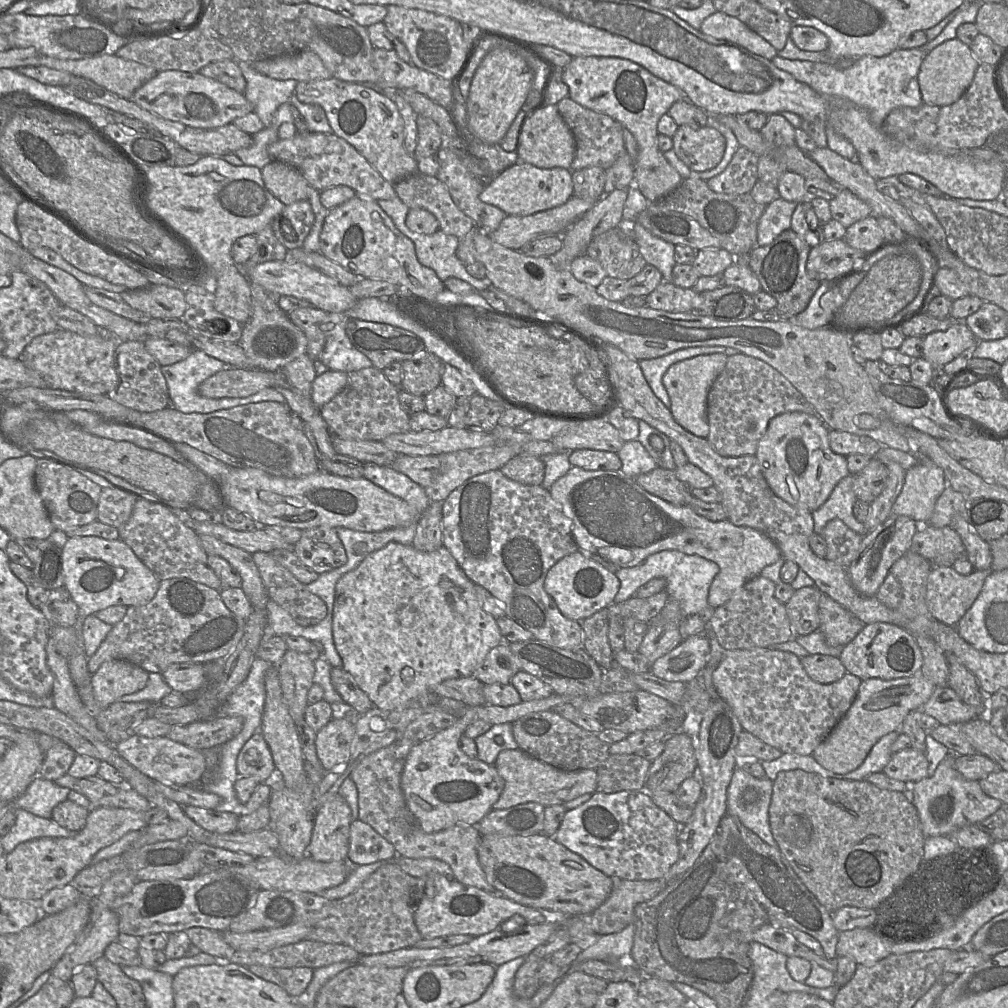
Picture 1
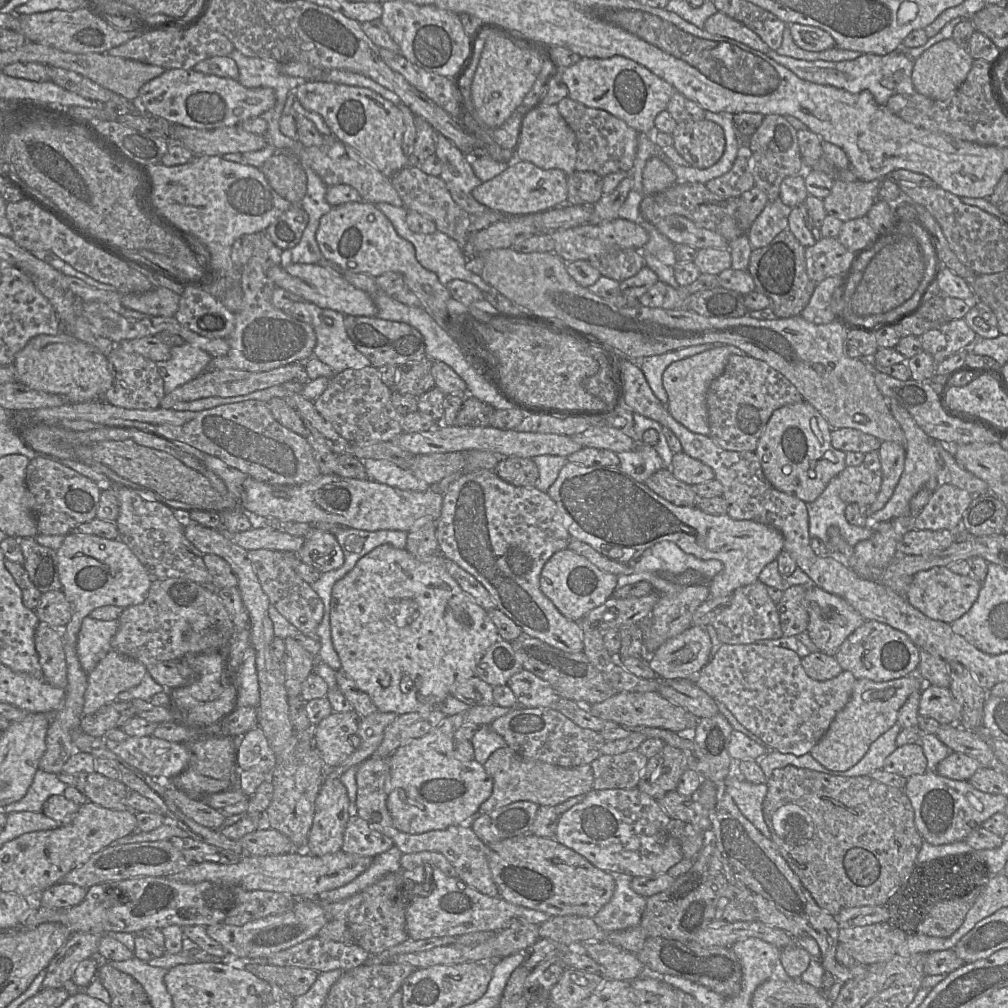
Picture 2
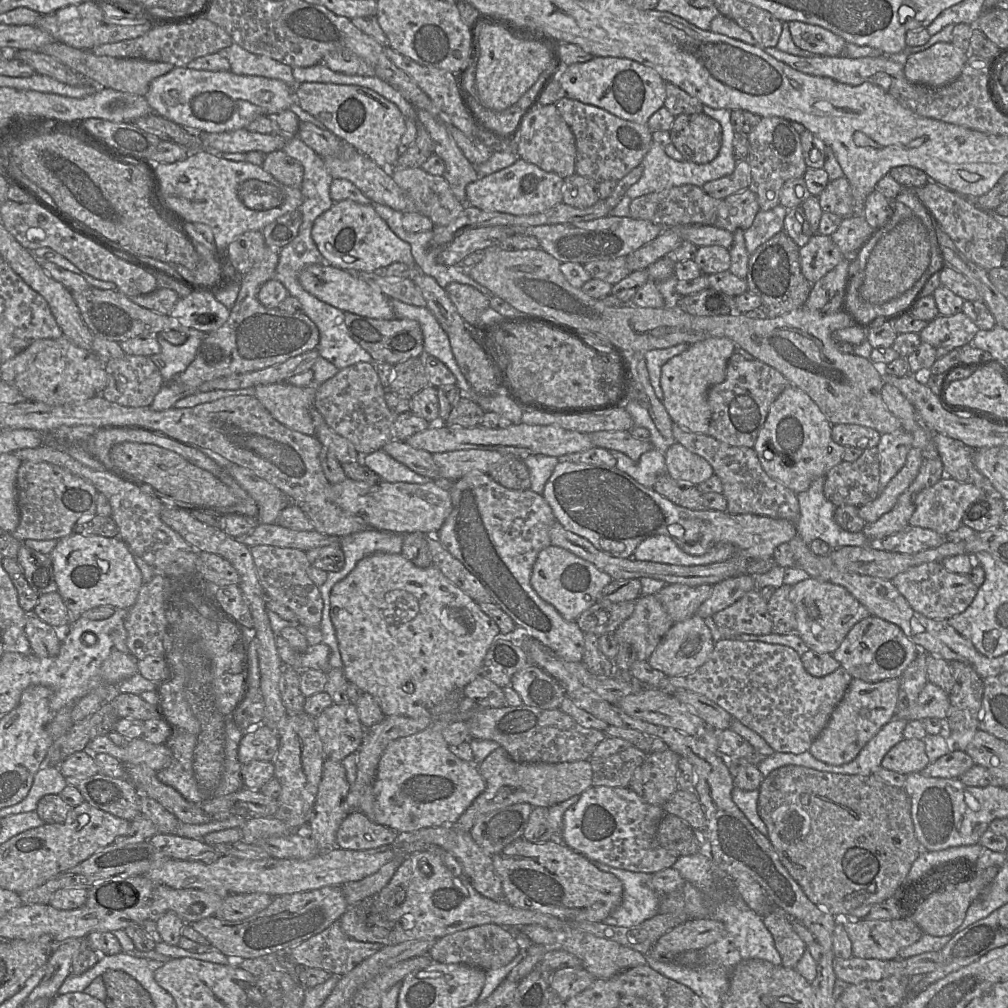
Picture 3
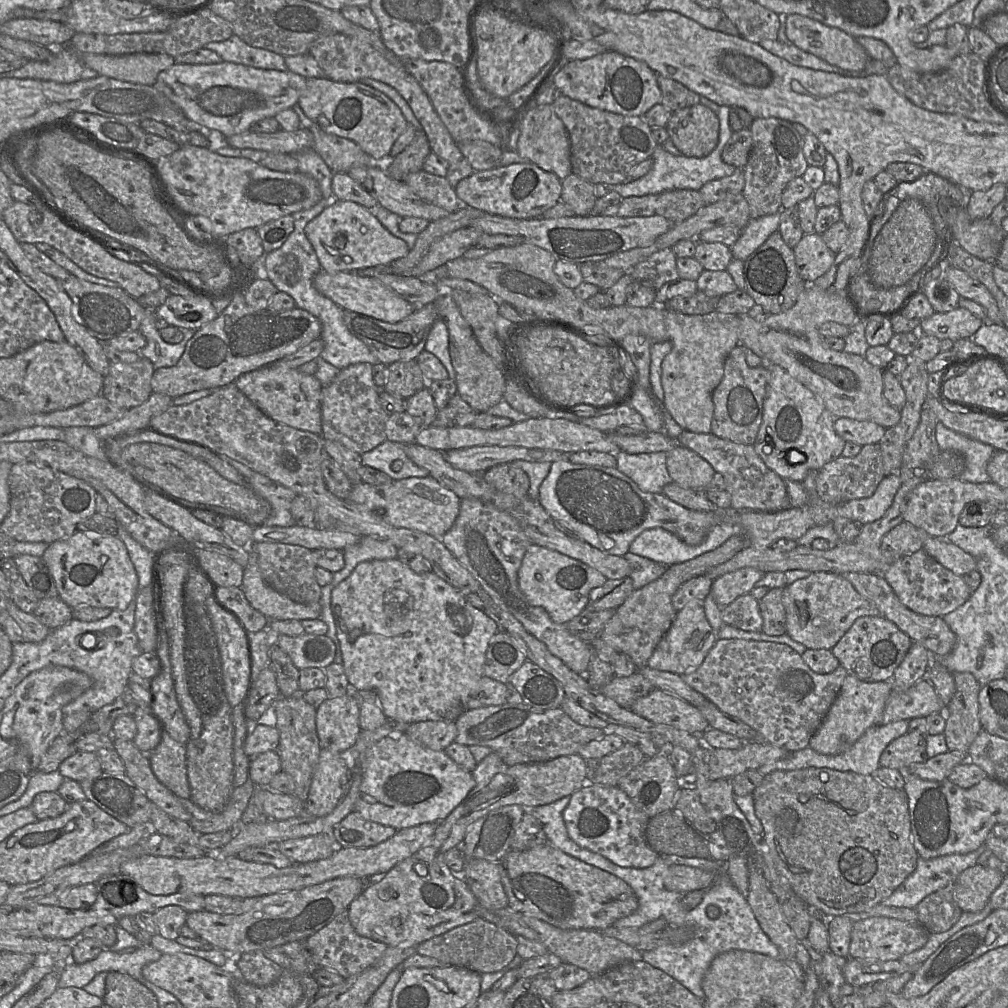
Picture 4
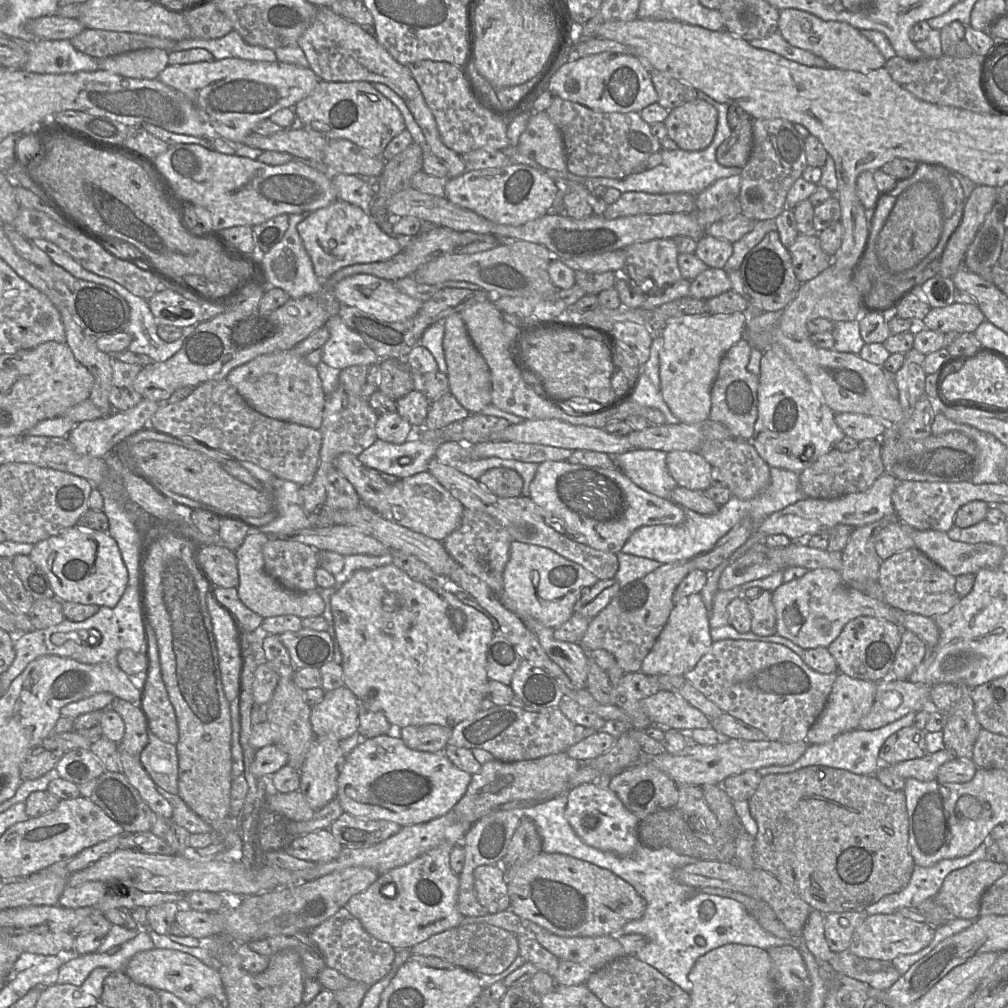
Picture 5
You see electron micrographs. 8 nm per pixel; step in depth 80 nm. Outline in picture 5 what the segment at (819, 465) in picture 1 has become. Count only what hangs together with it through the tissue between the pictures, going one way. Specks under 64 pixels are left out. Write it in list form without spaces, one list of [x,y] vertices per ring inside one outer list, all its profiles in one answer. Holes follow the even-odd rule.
[[[778,344],[763,352],[758,388],[758,417],[750,440],[770,466],[797,474],[820,456],[836,448],[846,436],[835,422],[835,413],[822,400],[804,372]]]

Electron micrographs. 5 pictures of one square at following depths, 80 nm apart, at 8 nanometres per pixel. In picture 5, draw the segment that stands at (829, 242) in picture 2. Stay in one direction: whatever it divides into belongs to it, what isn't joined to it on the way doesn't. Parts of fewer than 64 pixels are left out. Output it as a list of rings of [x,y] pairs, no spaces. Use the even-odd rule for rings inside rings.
[[[816,233],[799,234],[788,250],[795,275],[801,283],[815,278],[832,263],[832,257],[822,250]]]

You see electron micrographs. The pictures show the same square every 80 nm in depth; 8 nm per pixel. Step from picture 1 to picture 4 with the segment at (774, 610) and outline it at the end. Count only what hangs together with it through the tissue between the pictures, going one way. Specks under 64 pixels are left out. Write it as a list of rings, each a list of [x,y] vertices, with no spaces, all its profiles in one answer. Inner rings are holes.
[[[750,593],[739,596],[721,608],[720,614],[723,624],[748,632],[761,632],[763,618],[759,610],[759,601]]]

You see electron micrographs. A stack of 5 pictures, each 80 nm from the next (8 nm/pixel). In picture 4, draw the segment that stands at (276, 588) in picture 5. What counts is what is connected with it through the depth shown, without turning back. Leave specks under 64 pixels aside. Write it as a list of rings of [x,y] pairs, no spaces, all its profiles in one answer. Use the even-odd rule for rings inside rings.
[[[250,551],[249,562],[244,568],[241,586],[250,604],[269,620],[314,620],[319,619],[319,603],[305,605],[290,600],[271,588],[263,579],[256,555]]]

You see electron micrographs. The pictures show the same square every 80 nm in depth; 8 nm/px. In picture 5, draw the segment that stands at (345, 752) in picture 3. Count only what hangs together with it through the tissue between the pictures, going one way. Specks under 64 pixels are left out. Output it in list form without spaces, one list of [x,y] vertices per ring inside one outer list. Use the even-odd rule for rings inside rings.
[[[345,685],[325,692],[323,700],[311,708],[310,723],[315,737],[333,737],[341,741],[358,732],[360,701]]]

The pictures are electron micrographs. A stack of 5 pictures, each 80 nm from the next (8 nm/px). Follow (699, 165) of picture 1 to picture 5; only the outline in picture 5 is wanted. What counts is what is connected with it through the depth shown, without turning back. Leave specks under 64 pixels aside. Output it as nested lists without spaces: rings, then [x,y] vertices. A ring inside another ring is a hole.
[[[695,99],[669,111],[663,122],[667,136],[686,151],[706,149],[713,141],[718,122],[714,106],[702,99]]]

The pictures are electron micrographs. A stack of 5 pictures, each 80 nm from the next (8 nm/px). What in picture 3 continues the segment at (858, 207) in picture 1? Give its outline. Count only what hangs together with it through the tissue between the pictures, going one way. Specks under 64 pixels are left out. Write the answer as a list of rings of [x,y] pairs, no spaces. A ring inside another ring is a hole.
[[[845,177],[829,181],[817,197],[824,212],[834,213],[842,218],[853,215],[853,198]]]

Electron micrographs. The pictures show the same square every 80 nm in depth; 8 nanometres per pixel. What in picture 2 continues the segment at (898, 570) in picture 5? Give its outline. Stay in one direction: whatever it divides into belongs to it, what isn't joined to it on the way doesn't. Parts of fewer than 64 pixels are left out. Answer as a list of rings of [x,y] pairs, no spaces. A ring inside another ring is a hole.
[[[939,566],[914,574],[905,598],[914,608],[927,617],[950,624],[970,610],[981,587],[982,584],[971,575],[955,574],[947,567]]]

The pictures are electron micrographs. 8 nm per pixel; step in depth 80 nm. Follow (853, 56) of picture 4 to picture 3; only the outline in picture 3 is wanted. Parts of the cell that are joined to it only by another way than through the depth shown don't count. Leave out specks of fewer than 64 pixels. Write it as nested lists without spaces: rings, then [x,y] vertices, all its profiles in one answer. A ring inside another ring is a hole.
[[[801,21],[788,22],[791,37],[800,49],[819,56],[840,56],[846,41],[833,32]]]

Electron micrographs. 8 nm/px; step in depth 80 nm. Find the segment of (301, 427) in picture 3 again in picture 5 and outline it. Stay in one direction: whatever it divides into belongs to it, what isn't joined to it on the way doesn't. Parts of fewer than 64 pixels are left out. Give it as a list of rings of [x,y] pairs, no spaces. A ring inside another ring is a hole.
[[[294,351],[262,354],[237,366],[227,375],[228,382],[238,391],[251,408],[264,416],[320,429],[326,395],[316,367]]]

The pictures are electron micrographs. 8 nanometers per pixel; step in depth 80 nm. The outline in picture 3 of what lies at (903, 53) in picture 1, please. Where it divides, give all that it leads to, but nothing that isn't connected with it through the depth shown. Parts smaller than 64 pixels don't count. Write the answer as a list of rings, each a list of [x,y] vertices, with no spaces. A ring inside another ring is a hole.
[[[777,47],[762,48],[767,54],[775,59],[791,66],[792,68],[813,76],[829,77],[838,82],[851,86],[858,86],[865,82],[870,82],[878,85],[884,91],[888,92],[892,80],[896,78],[904,78],[904,65],[899,62],[894,62],[886,55],[879,57],[862,57],[849,58],[845,56],[814,56],[802,57],[780,51]]]

